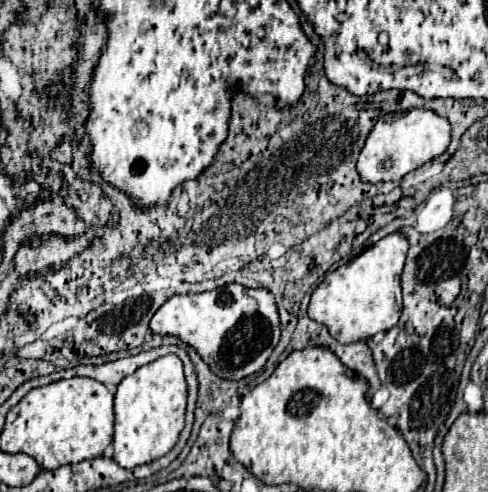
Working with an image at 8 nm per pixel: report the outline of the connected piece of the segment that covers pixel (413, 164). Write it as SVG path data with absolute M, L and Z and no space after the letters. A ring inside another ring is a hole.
M410 109L404 113L390 113L376 121L356 161L356 169L364 183L400 181L406 173L422 167L434 157L442 155L450 143L450 123L428 109Z

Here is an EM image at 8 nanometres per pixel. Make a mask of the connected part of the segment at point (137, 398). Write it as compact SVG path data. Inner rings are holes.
M176 355L160 357L148 365L138 367L132 375L124 377L114 395L114 435L112 459L126 469L150 463L166 455L178 441L184 427L186 411L186 381L182 363Z

